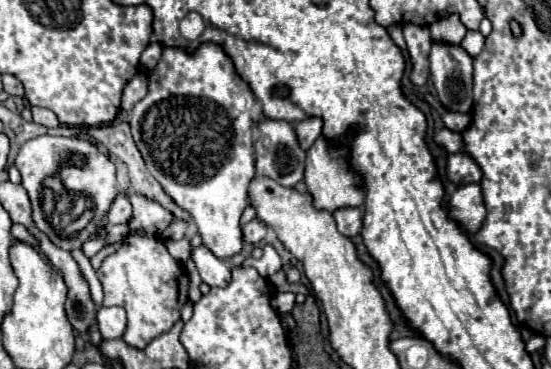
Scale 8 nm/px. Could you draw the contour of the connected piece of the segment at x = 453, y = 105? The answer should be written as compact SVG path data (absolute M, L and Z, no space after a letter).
M433 42L431 80L441 104L455 112L473 108L473 58L457 44Z

